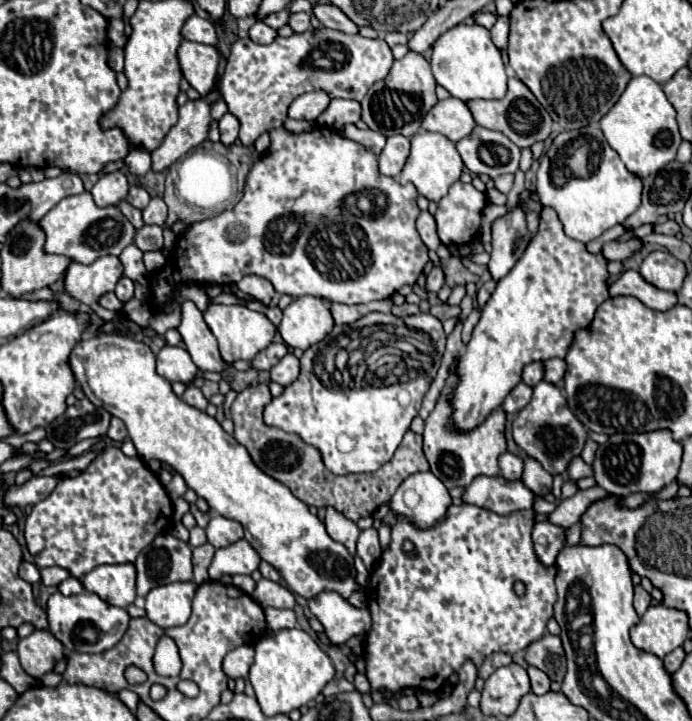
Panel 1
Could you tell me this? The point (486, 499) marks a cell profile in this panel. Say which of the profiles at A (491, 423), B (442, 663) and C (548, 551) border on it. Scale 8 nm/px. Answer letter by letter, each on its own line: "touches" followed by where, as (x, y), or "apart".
A: touches (481, 475)
B: touches (496, 512)
C: apart

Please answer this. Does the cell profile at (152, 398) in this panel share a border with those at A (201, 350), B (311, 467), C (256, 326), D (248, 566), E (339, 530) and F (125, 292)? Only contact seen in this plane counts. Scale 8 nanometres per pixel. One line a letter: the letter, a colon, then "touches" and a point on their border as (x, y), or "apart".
A: apart
B: touches (267, 473)
C: apart
D: touches (252, 547)
E: touches (336, 540)
F: apart

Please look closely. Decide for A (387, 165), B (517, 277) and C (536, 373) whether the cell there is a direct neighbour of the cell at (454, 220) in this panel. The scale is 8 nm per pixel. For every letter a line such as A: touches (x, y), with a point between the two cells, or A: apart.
A: apart
B: apart
C: apart

